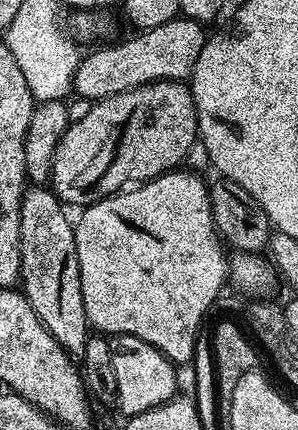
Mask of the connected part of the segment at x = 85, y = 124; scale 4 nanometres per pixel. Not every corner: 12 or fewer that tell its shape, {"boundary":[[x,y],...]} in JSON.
{"boundary":[[190,84],[92,104],[53,151],[51,190],[88,205],[180,168]]}

